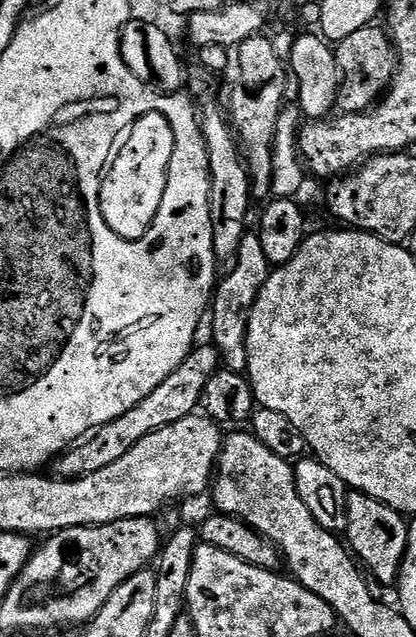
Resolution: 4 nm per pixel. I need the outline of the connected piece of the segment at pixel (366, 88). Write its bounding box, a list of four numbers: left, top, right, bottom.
[335,24,397,114]

